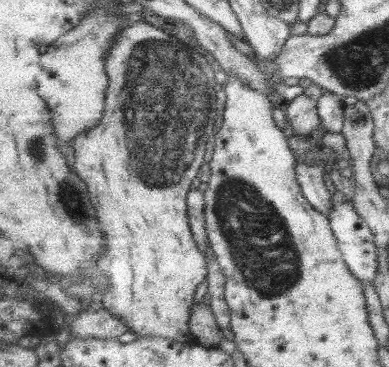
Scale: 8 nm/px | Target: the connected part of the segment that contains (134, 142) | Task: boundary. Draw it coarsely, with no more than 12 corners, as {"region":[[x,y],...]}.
{"region":[[137,21],[73,144],[109,250],[104,308],[192,341],[186,196],[214,63]]}

